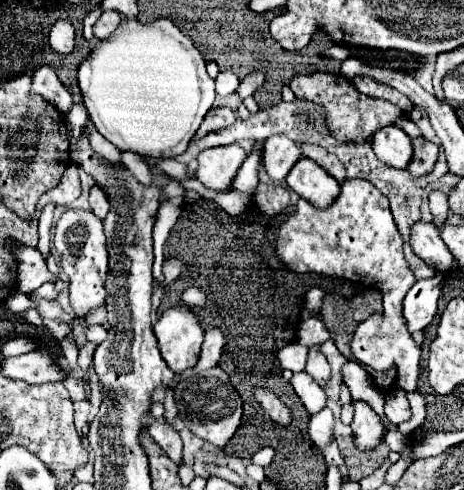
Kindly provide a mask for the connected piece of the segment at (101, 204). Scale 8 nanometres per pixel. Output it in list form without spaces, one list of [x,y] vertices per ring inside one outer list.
[[[93,185],[91,191],[89,191],[89,205],[93,209],[93,213],[99,217],[99,219],[105,219],[105,215],[109,213],[111,209],[111,203],[109,203],[109,197],[105,191],[101,191],[99,185]]]

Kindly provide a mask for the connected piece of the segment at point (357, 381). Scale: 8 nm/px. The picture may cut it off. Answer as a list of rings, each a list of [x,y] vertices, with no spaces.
[[[347,361],[343,367],[343,381],[347,383],[353,399],[367,401],[377,415],[383,415],[383,393],[375,387],[367,369],[357,361]]]

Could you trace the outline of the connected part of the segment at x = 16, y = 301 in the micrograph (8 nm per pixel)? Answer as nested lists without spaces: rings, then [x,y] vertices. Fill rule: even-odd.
[[[15,291],[15,293],[11,293],[11,295],[7,297],[5,305],[7,305],[7,309],[9,309],[11,313],[21,313],[21,311],[25,311],[25,309],[31,309],[31,307],[35,307],[33,299],[29,299],[29,297],[27,297],[25,293],[21,293],[21,291]]]

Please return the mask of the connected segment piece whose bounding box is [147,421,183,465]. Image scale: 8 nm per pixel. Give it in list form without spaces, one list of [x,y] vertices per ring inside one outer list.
[[[151,423],[149,427],[147,427],[147,431],[149,431],[149,435],[157,441],[157,445],[177,463],[177,465],[181,465],[183,463],[183,443],[181,443],[181,437],[179,437],[179,433],[171,427],[171,425],[167,425],[167,423]]]

